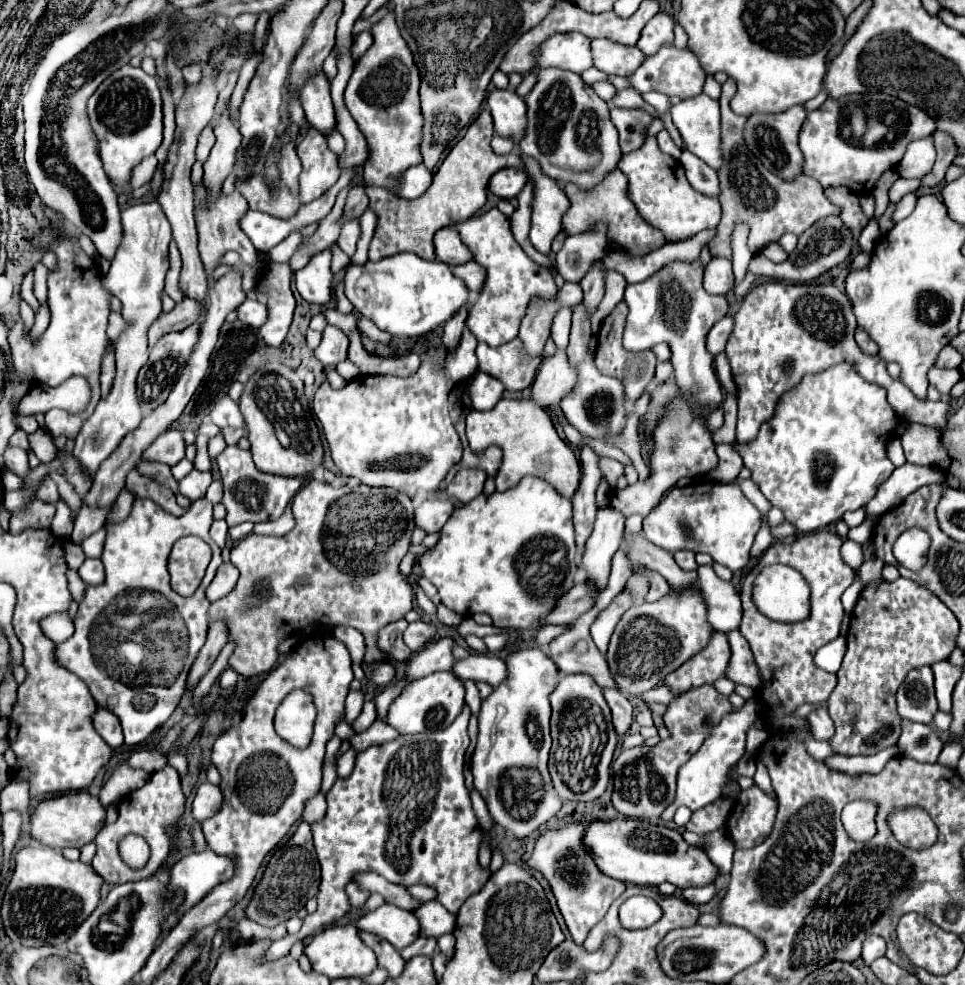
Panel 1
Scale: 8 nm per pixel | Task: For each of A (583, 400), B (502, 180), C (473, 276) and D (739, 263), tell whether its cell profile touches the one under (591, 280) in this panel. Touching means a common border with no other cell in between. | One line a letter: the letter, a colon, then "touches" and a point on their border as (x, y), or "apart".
A: touches (586, 308)
B: apart
C: apart
D: apart

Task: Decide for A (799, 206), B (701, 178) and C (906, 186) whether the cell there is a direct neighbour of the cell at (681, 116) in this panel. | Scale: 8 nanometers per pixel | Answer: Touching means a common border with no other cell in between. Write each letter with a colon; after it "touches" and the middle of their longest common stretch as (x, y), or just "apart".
A: touches (720, 136)
B: touches (701, 159)
C: apart

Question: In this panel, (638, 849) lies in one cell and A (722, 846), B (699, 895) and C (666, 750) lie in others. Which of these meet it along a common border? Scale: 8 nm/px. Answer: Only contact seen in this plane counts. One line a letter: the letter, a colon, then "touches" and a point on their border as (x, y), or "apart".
A: touches (702, 849)
B: touches (697, 887)
C: touches (639, 819)

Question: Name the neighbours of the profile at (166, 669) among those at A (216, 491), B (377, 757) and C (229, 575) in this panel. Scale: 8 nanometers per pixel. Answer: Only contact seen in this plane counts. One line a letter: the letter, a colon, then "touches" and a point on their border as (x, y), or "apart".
A: touches (209, 500)
B: apart
C: touches (210, 583)

